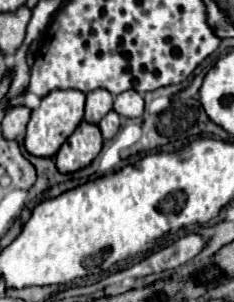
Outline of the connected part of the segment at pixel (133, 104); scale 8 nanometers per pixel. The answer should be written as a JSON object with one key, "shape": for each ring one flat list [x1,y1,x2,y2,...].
{"shape":[[127,90,115,96,113,110,125,118,139,118,143,114,143,106,145,106,143,96,137,90]]}

